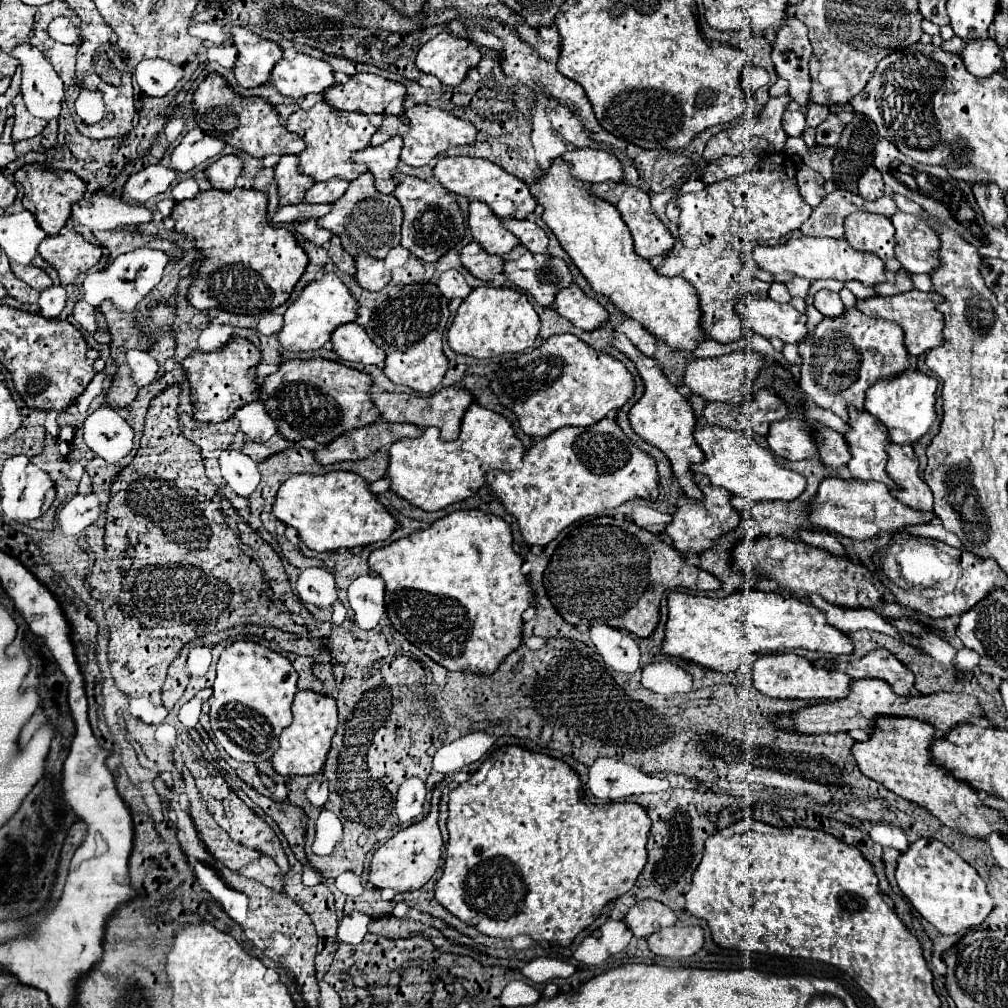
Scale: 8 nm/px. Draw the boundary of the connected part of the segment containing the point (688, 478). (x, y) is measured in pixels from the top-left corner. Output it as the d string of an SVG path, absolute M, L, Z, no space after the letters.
M615 333L615 339L613 339L613 345L623 351L637 367L637 371L641 373L643 377L643 383L645 383L645 393L643 397L631 407L629 411L629 421L631 421L631 427L633 431L645 439L647 443L655 445L657 449L661 449L665 453L665 457L671 461L671 467L673 467L673 475L675 479L679 481L683 493L689 497L689 499L701 499L703 493L699 491L699 487L695 485L693 481L693 475L691 475L691 465L693 463L703 463L705 457L701 453L701 447L695 443L693 439L693 431L695 431L695 411L691 407L691 403L687 401L687 397L675 387L669 383L669 379L663 375L663 369L659 365L657 359L653 357L647 357L643 355L623 333Z

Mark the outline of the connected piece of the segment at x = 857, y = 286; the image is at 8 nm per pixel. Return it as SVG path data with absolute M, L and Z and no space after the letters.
M847 281L847 283L845 283L845 287L847 287L847 289L851 289L851 291L853 291L853 295L855 295L857 299L865 299L865 297L875 295L875 289L873 289L873 287L865 287L865 285L861 285L859 281Z

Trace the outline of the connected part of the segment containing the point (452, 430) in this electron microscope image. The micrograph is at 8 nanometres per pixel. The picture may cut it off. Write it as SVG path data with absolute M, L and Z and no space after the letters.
M443 387L435 395L429 397L415 397L409 393L373 393L373 401L379 401L379 413L389 423L413 423L417 427L437 427L441 431L443 441L455 441L461 431L461 417L467 407L475 401L473 393L465 387Z

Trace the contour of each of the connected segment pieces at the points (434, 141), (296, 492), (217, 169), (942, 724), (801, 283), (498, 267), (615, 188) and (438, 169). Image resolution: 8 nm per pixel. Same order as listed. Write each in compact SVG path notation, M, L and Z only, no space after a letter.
M415 105L405 111L405 117L385 117L381 129L373 135L371 145L381 145L387 139L391 139L393 135L401 135L405 141L403 151L401 151L401 161L405 161L411 167L423 167L433 157L447 151L449 147L475 143L475 125L465 119L453 117L451 113L447 113L443 109L431 107L431 105Z
M331 471L327 475L293 475L275 497L273 513L279 521L295 527L301 541L313 551L337 551L365 547L391 537L397 519L369 491L369 483L347 471Z
M223 155L217 161L213 161L207 169L205 175L211 181L211 185L215 189L221 191L233 191L235 189L235 181L243 171L243 161L237 155Z
M861 679L851 683L849 697L827 703L827 705L811 705L803 707L801 711L793 715L781 715L777 721L785 727L799 729L801 733L839 733L839 731L851 731L851 729L863 729L871 733L875 729L877 717L913 717L919 721L925 721L941 731L951 731L959 723L967 723L973 717L981 719L985 717L979 701L973 695L965 693L935 693L935 695L915 695L915 697L901 697L893 693L893 689L879 679Z
M795 277L795 279L789 279L785 285L787 285L789 293L791 293L791 295L797 295L797 297L805 297L807 291L809 291L809 281L805 281L805 279L801 279L801 277L799 277L799 279L797 279L797 277Z
M475 241L465 245L461 251L461 261L465 265L465 269L481 279L481 281L493 281L495 275L503 273L503 259L499 255L489 255L481 249L481 245L477 245Z
M607 181L607 183L595 183L595 185L589 185L589 191L595 195L595 197L601 197L609 203L613 203L623 221L627 223L631 235L633 235L633 241L635 241L635 251L643 257L643 259L651 259L651 257L657 257L657 255L667 255L673 245L675 245L675 237L669 233L669 229L657 221L657 215L653 213L651 209L651 203L649 203L649 195L633 185L627 185L627 183L613 183L613 181Z
M445 157L445 159L437 161L433 173L435 173L435 179L447 191L487 203L499 219L527 219L537 207L537 201L529 193L527 183L523 183L521 179L501 171L499 165L495 165L487 159L473 159L473 157L449 159L449 157Z

